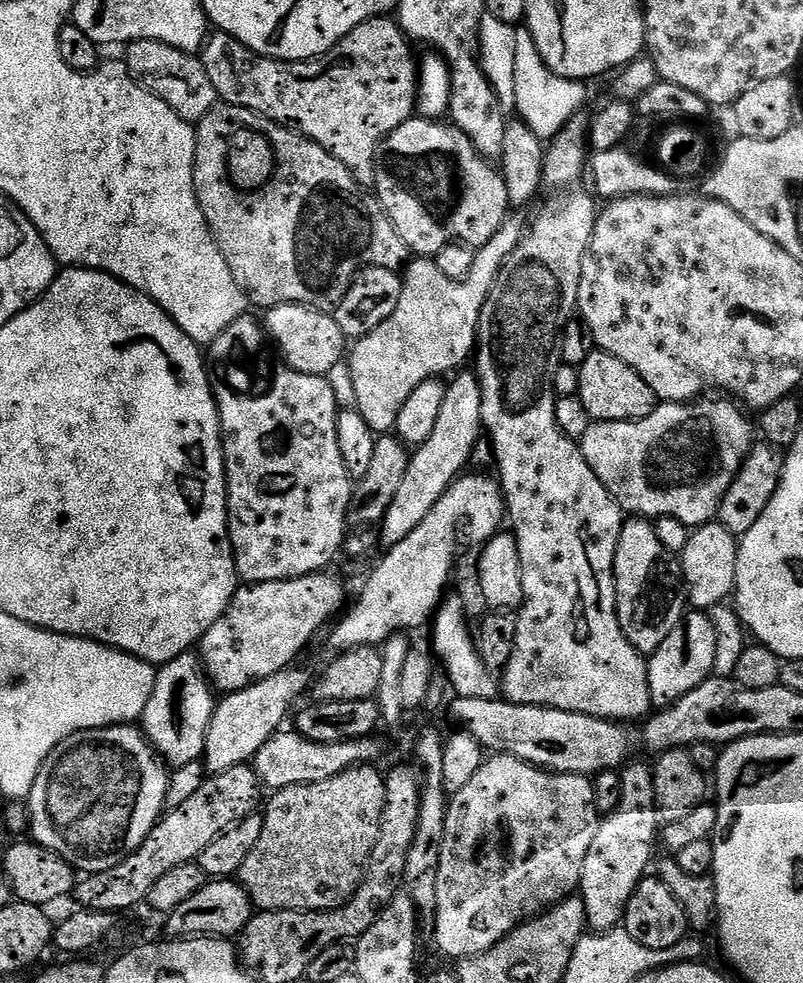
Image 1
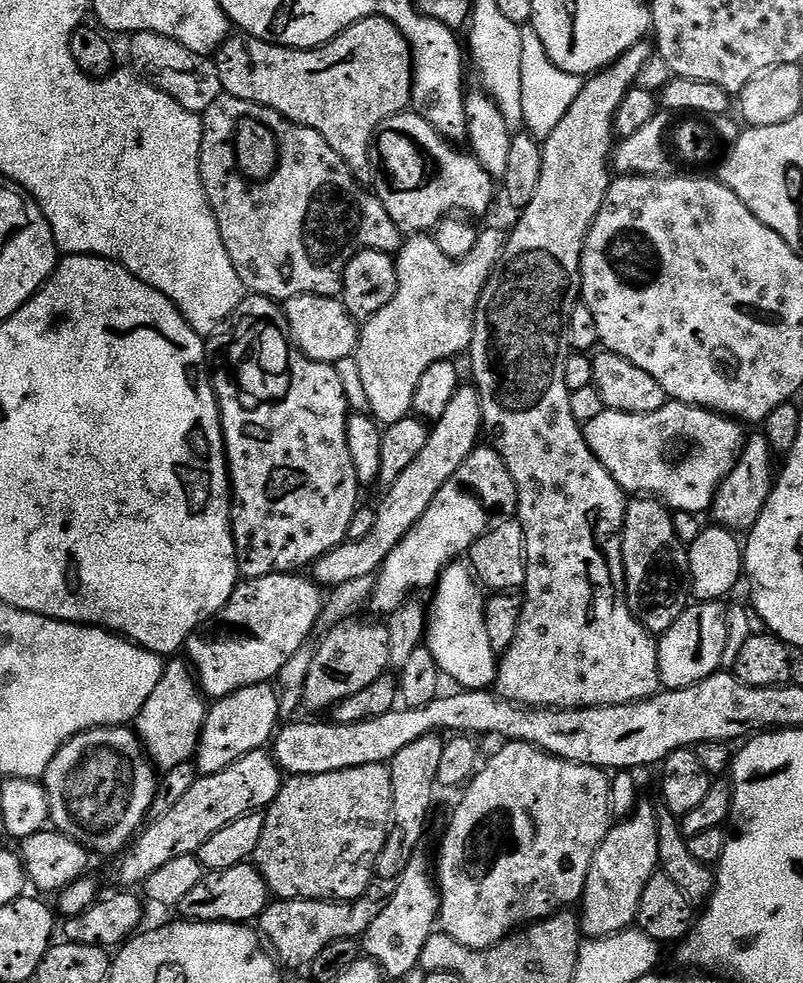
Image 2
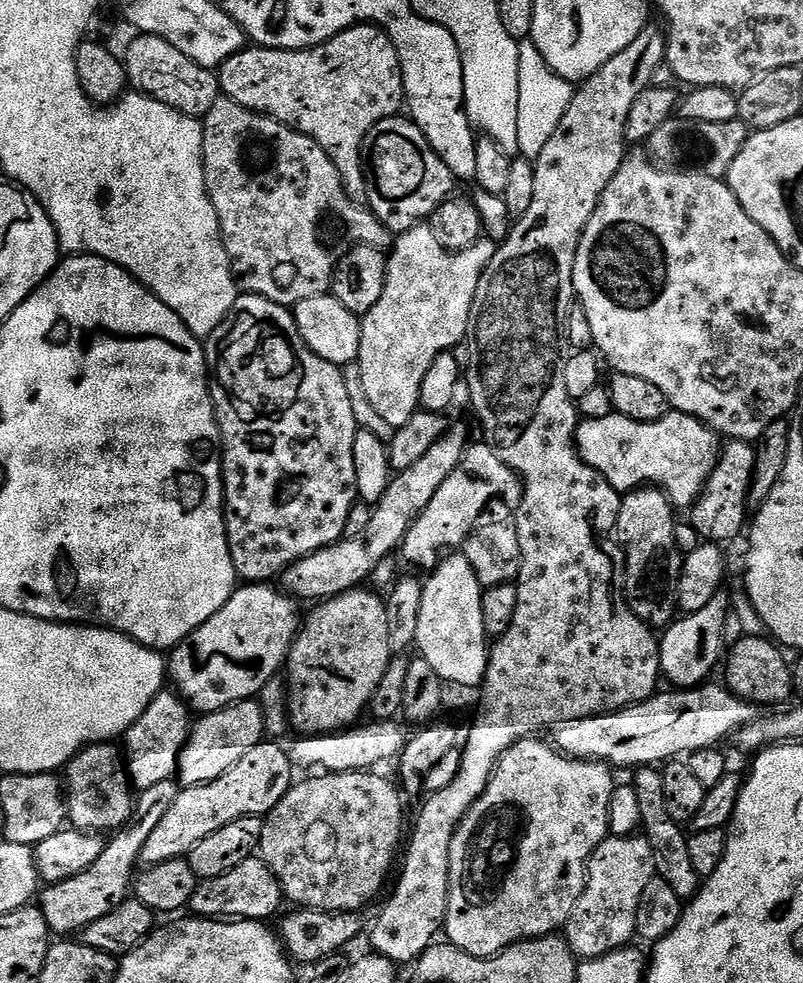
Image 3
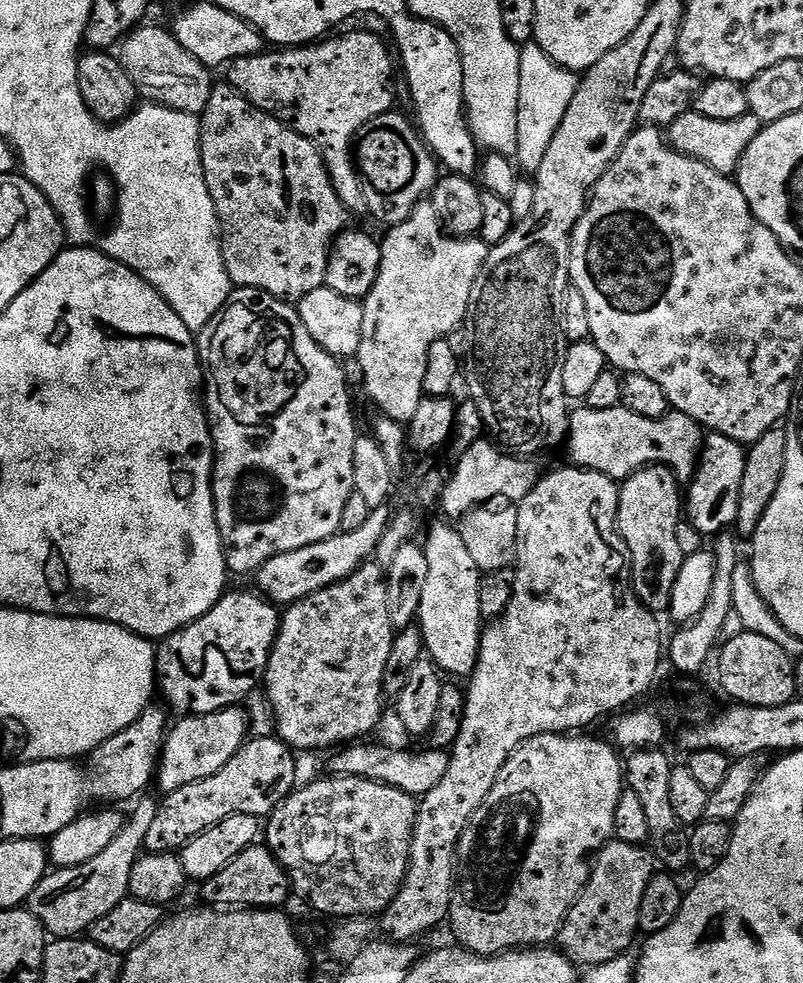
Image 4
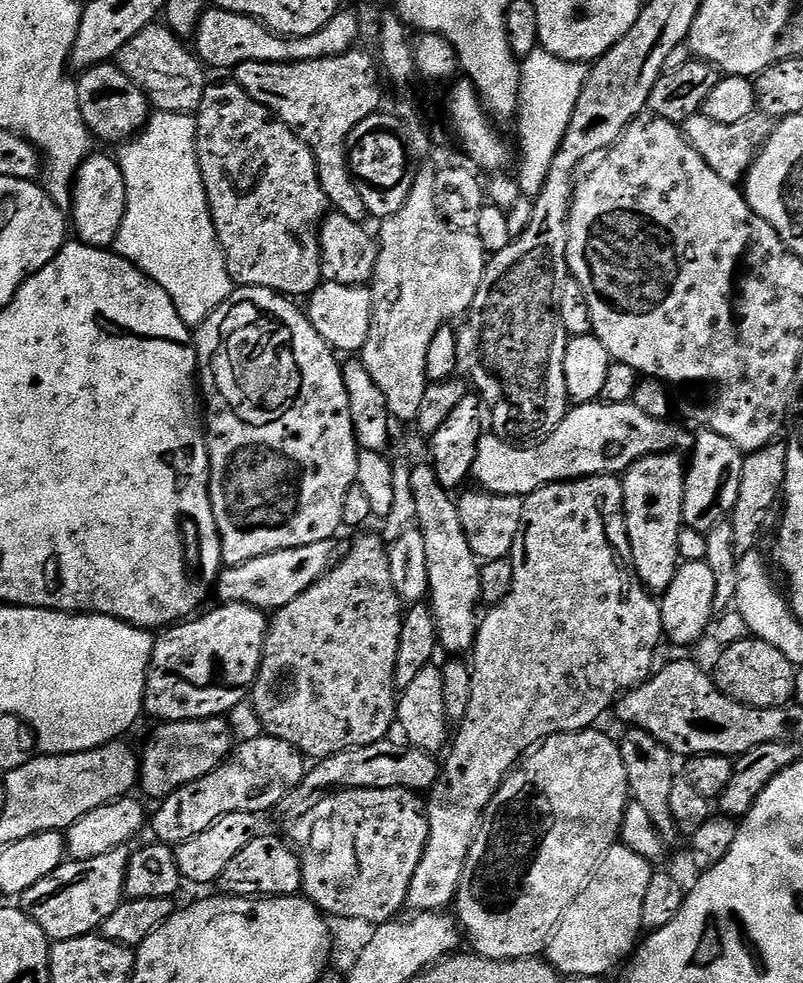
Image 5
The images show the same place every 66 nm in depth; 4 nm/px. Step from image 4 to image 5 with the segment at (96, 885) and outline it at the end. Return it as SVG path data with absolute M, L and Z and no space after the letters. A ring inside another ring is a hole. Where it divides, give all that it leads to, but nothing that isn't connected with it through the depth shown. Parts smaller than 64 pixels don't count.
M122 847L116 848L110 854L102 854L98 858L90 858L89 860L69 859L60 864L58 870L54 870L46 878L42 878L42 882L30 886L30 890L26 890L23 896L19 897L19 907L23 908L31 920L38 922L38 926L42 926L42 930L48 935L49 941L55 942L78 938L79 936L91 936L99 929L102 922L106 922L106 918L110 918L110 914L114 914L114 910L118 910L118 906L125 899L124 879L128 869L129 855L129 849Z

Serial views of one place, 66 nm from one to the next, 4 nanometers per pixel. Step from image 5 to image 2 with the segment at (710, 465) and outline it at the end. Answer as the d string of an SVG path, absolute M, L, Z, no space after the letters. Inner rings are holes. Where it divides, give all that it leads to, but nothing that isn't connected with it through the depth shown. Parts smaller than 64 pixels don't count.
M763 434L747 437L744 451L740 453L736 465L730 470L730 474L716 492L716 497L710 509L710 516L716 519L713 521L719 527L727 529L733 534L751 532L754 522L758 522L758 514L762 514L768 496L772 492L774 483L772 458L774 458L774 451L768 443L768 437Z

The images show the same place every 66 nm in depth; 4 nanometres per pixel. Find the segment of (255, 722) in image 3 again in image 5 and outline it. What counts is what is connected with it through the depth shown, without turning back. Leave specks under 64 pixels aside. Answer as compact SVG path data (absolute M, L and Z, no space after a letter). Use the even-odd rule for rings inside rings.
M211 716L209 720L183 720L182 722L161 723L160 728L152 736L152 741L145 746L144 752L138 756L138 788L144 791L153 802L164 800L174 790L178 790L187 784L193 784L198 778L210 774L221 762L228 758L229 752L234 747L233 731L229 727L227 719Z

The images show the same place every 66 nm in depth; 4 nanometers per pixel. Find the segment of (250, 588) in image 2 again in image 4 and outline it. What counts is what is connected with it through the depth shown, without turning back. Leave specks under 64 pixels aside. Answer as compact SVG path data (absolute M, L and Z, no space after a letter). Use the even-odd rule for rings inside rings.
M255 591L231 592L221 596L213 608L202 614L202 618L159 641L156 648L156 682L159 695L164 695L163 703L173 713L176 711L180 712L176 714L205 716L223 712L226 708L244 702L251 691L261 687L280 630L282 612L271 600Z

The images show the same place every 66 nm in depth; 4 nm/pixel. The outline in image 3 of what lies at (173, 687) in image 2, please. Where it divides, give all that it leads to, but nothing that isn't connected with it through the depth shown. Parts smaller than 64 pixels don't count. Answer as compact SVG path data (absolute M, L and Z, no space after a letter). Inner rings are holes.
M161 690L156 697L150 702L150 706L146 706L146 710L142 714L142 718L138 718L138 722L134 722L128 728L122 737L122 744L132 751L132 760L127 761L126 767L130 777L130 783L133 789L149 788L155 786L157 782L166 782L173 779L177 775L176 766L180 761L180 752L184 749L188 742L188 734L190 731L190 709L179 695L172 690Z

